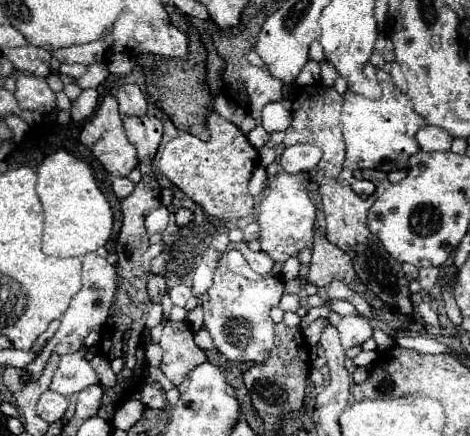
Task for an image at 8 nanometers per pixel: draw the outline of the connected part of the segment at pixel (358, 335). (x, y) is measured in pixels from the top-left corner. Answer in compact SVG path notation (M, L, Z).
M356 315L356 317L342 317L338 323L338 333L342 339L342 345L346 349L354 345L362 345L366 339L372 337L372 327L368 319Z

